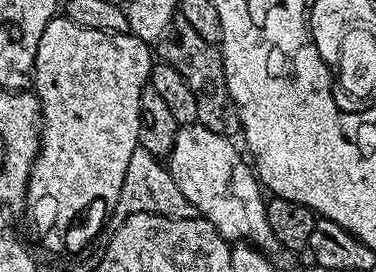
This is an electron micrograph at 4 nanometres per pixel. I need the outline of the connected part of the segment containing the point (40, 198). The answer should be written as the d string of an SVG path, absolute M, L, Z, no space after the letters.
M57 16L46 24L46 32L42 32L42 40L38 40L38 52L36 53L36 68L34 79L34 93L40 100L40 116L42 129L40 131L40 151L36 162L32 165L32 171L28 173L28 192L26 195L26 207L40 238L56 254L80 254L87 246L96 242L96 237L104 230L104 225L109 225L114 208L118 204L118 196L122 192L122 180L126 176L126 167L130 164L130 156L134 156L136 147L140 145L140 105L142 104L142 92L149 89L154 65L154 50L149 43L138 40L132 34L111 34L110 32L98 32L94 28L82 28L74 24L67 16Z

